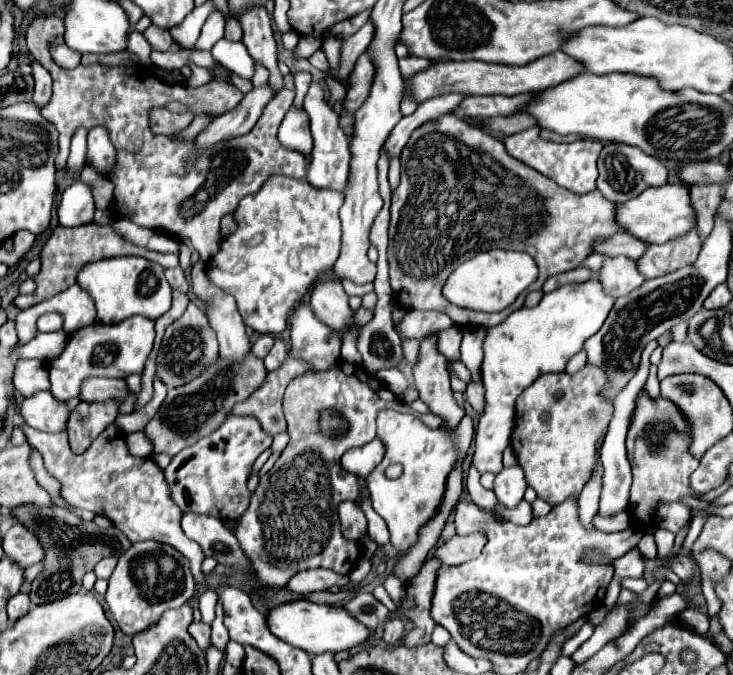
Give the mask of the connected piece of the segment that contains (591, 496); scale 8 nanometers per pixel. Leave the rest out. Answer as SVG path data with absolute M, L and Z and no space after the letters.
M603 436L599 438L599 444L597 444L597 466L595 466L595 474L591 476L591 480L585 484L583 492L579 494L579 512L581 512L581 522L587 526L587 528L593 528L591 524L591 516L595 516L595 512L599 510L599 492L603 488L603 468L599 464L599 448L603 444Z

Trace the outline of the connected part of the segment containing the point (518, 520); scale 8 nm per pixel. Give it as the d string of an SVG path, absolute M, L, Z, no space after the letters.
M521 502L521 504L517 504L515 506L515 510L513 508L499 508L499 514L505 518L505 520L509 520L509 522L515 522L515 524L527 524L531 518L533 518L533 514L531 514L531 506L529 506L529 502Z

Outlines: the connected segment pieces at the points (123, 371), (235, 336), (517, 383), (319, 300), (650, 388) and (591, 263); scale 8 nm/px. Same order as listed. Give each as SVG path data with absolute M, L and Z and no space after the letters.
M131 316L121 324L105 326L105 324L91 324L67 338L63 352L47 364L49 370L49 392L57 400L71 400L79 398L79 386L83 380L93 376L105 378L127 378L131 374L141 374L147 356L151 354L155 340L155 322L147 320L145 316Z
M203 262L191 266L191 282L193 282L193 288L191 290L205 304L207 318L211 322L211 328L217 334L219 354L225 356L225 358L229 358L231 362L239 364L245 358L245 354L249 352L251 344L249 344L249 338L245 334L245 324L243 324L243 320L241 320L241 316L239 316L239 312L235 308L235 300L231 300L231 296L227 296L227 292L219 292L219 288L215 288L215 284L211 284L207 280L207 268L205 268Z
M587 280L583 284L567 284L551 294L545 294L543 300L533 306L533 308L519 308L509 314L505 322L499 326L493 326L487 330L487 338L483 344L485 358L481 364L481 378L485 384L485 410L479 418L477 424L477 436L475 436L475 454L473 454L473 464L477 470L483 472L493 472L497 474L503 464L501 464L501 454L511 442L511 432L515 428L515 400L517 396L541 374L547 372L563 372L567 362L583 350L583 344L587 338L591 338L599 328L603 326L607 314L611 312L615 304L613 296L607 296L603 292L603 286L599 286L599 280Z
M333 274L321 276L321 280L317 280L315 286L311 288L309 304L315 310L315 314L333 330L337 332L343 330L343 334L351 330L349 322L351 322L353 310L347 304L347 294L337 276Z
M651 364L649 368L649 378L647 378L647 384L645 384L645 390L649 392L649 396L659 396L659 378L657 378L657 366Z
M595 252L595 254L587 256L587 260L583 260L583 266L585 266L585 268L589 268L593 274L599 274L599 268L603 266L603 260L605 260L605 256Z

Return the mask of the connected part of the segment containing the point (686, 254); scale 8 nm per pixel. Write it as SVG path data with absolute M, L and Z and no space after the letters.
M695 228L693 232L689 232L679 240L671 240L663 246L649 246L645 256L639 258L637 264L643 276L657 278L675 272L687 264L693 264L697 260L699 250L701 250L701 240Z

